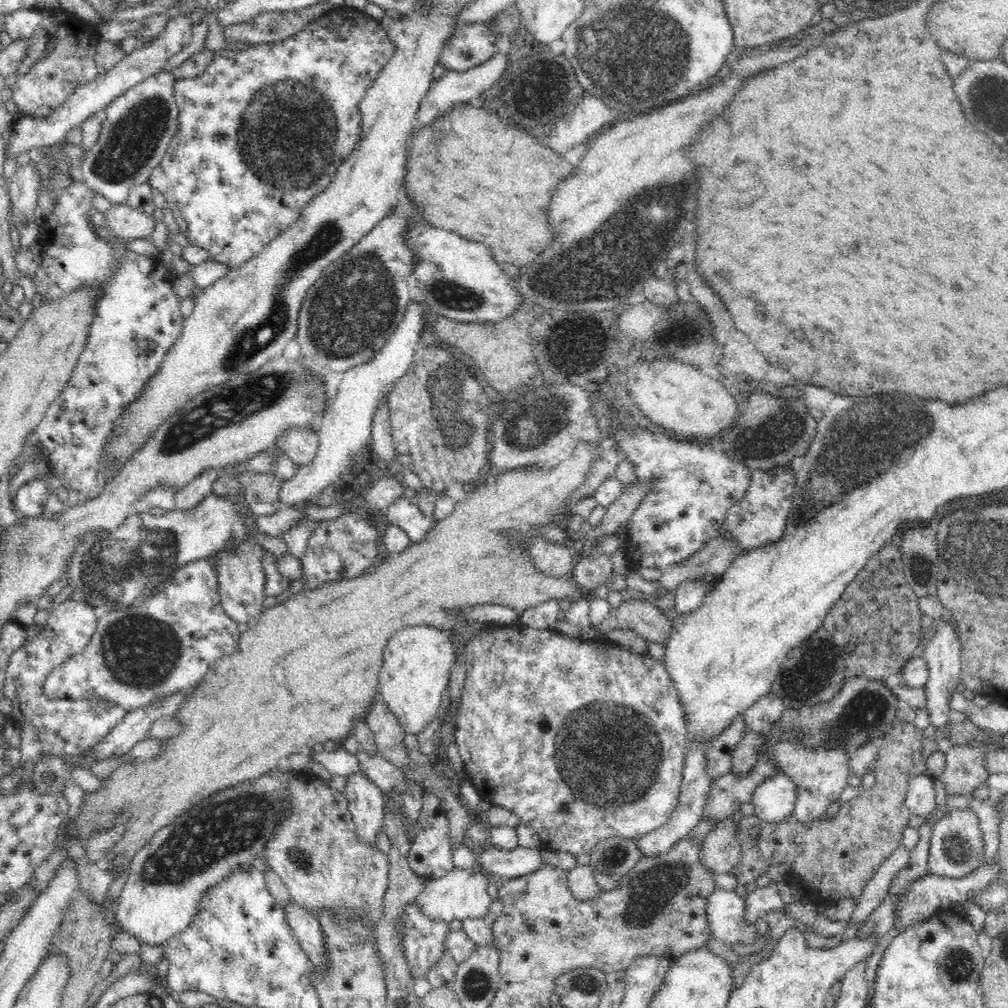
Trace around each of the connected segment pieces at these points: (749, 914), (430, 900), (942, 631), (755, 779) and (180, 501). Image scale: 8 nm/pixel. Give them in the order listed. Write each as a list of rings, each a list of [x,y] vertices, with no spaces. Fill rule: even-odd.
[[[772,881],[768,886],[756,887],[746,898],[744,921],[748,926],[755,926],[756,922],[768,911],[783,912],[785,903],[778,894],[778,881]]]
[[[454,867],[446,876],[428,880],[416,901],[420,903],[424,915],[432,917],[432,919],[442,919],[448,924],[452,920],[463,921],[466,918],[485,918],[492,902],[486,891],[488,876],[487,873],[477,867],[472,869]]]
[[[934,619],[933,626],[936,627],[936,634],[923,646],[922,656],[928,663],[928,682],[923,688],[926,693],[925,710],[929,714],[931,724],[936,728],[942,728],[949,722],[948,714],[952,711],[949,700],[956,690],[958,680],[961,680],[961,640],[951,622]]]
[[[759,757],[759,762],[751,772],[742,776],[733,773],[717,778],[712,783],[710,794],[706,798],[703,818],[721,820],[732,817],[742,804],[751,802],[757,786],[765,779],[778,773],[770,757]]]
[[[222,467],[208,468],[206,472],[202,472],[192,482],[183,486],[174,496],[174,501],[176,501],[175,509],[188,511],[195,508],[204,498],[213,493],[214,482],[217,482],[220,474],[224,472],[225,470]]]

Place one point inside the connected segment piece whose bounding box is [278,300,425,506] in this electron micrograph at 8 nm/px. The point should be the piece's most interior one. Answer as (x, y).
(345, 427)

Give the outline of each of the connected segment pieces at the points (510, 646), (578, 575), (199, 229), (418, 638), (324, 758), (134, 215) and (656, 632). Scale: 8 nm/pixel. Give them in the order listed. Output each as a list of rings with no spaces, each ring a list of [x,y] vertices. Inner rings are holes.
[[[514,623],[507,627],[499,628],[493,626],[492,628],[488,628],[488,630],[484,630],[484,632],[480,632],[478,638],[473,638],[465,646],[463,660],[465,660],[464,666],[467,673],[464,686],[462,687],[461,703],[456,718],[457,726],[454,734],[454,741],[456,742],[456,746],[458,746],[462,760],[464,761],[464,773],[468,776],[469,781],[473,784],[474,788],[477,790],[477,794],[482,800],[488,801],[496,806],[507,808],[510,812],[513,812],[518,818],[520,818],[521,824],[530,826],[532,830],[535,830],[541,840],[543,849],[570,852],[576,856],[589,854],[601,840],[613,836],[639,839],[641,836],[660,828],[670,818],[670,815],[677,807],[681,791],[681,782],[683,781],[685,753],[687,752],[688,743],[688,737],[686,737],[688,735],[688,727],[686,727],[688,721],[686,721],[686,713],[684,713],[684,709],[682,709],[682,705],[680,705],[680,699],[678,699],[678,689],[676,689],[676,685],[672,683],[672,679],[670,679],[670,675],[668,674],[668,671],[666,671],[663,661],[655,660],[652,656],[648,655],[648,653],[638,654],[630,652],[628,649],[618,646],[606,637],[601,638],[601,640],[593,641],[580,638],[567,638],[567,636],[556,630],[537,630],[529,628],[523,624]]]
[[[602,553],[594,557],[578,555],[571,578],[578,588],[590,593],[602,584],[606,584],[611,574],[612,561],[610,561],[610,556]]]
[[[350,7],[350,18],[346,18],[344,12],[342,12],[342,17],[338,16],[332,9],[326,15],[312,20],[306,28],[287,40],[250,44],[246,50],[236,51],[224,48],[214,56],[214,60],[209,63],[210,66],[206,68],[206,72],[200,79],[176,80],[174,98],[179,110],[177,129],[164,158],[154,168],[148,181],[152,188],[159,190],[166,198],[168,208],[178,224],[179,234],[184,234],[190,245],[206,249],[210,253],[210,259],[224,263],[230,269],[235,269],[262,252],[267,244],[270,244],[302,216],[302,210],[315,196],[324,192],[324,189],[332,182],[339,166],[352,155],[358,145],[362,124],[359,111],[360,101],[392,58],[395,46],[379,20],[368,16],[365,12],[360,12],[360,20],[356,22],[354,14],[356,10],[352,10],[352,7]]]
[[[417,625],[405,627],[392,636],[384,650],[377,688],[379,699],[396,715],[405,734],[420,734],[437,716],[456,658],[456,645],[446,631]]]
[[[338,745],[334,751],[306,752],[309,754],[312,762],[322,764],[332,775],[350,778],[352,775],[358,775],[363,772],[358,757],[347,751],[341,745]]]
[[[127,203],[114,205],[105,213],[110,239],[131,241],[135,238],[150,238],[154,232],[155,217]]]
[[[630,599],[613,609],[610,617],[598,626],[600,635],[617,629],[629,629],[649,642],[665,645],[673,632],[673,622],[666,617],[655,599]]]

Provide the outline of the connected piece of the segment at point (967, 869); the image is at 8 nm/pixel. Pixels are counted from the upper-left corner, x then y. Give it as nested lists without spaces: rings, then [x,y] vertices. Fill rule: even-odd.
[[[974,808],[946,811],[945,815],[932,827],[928,859],[930,874],[946,878],[968,876],[982,866],[984,849],[983,832]]]

